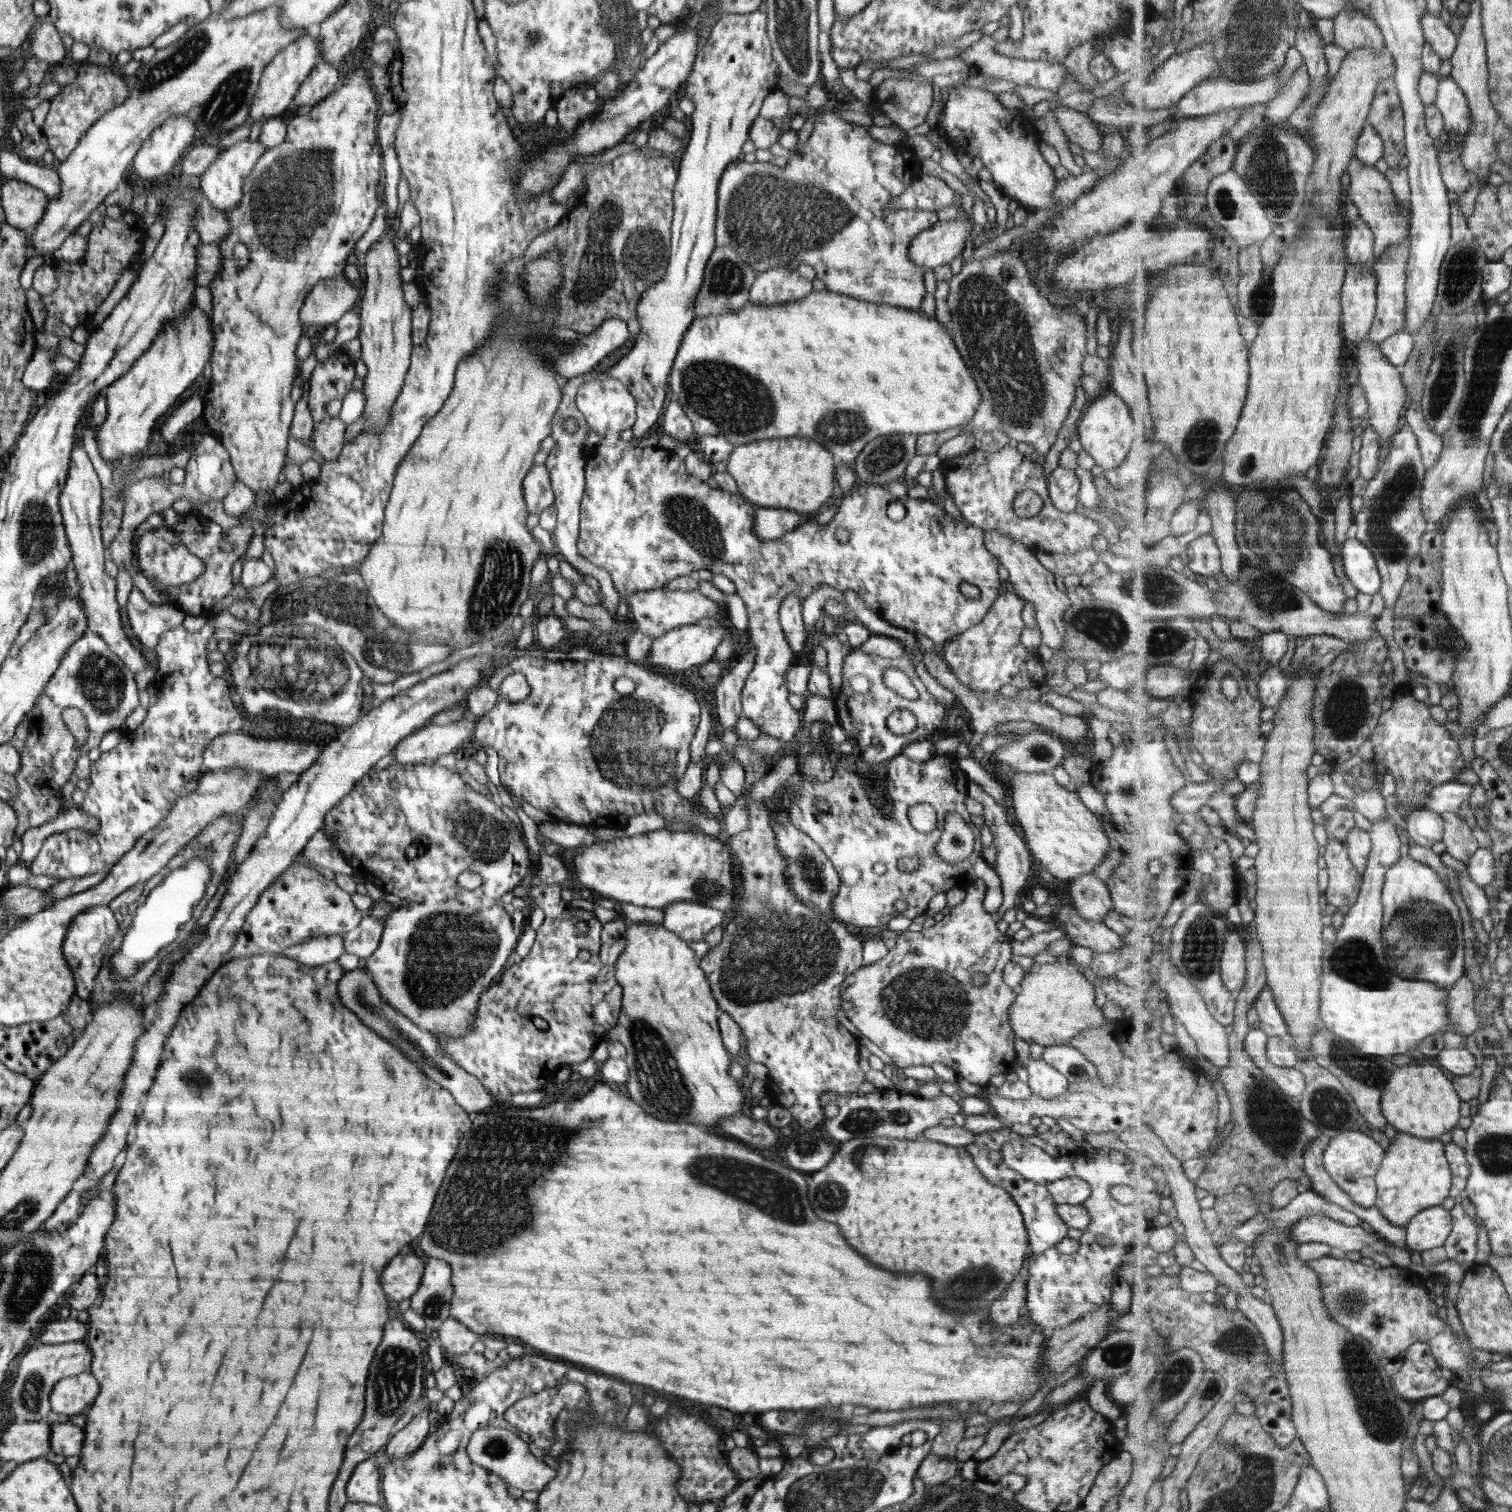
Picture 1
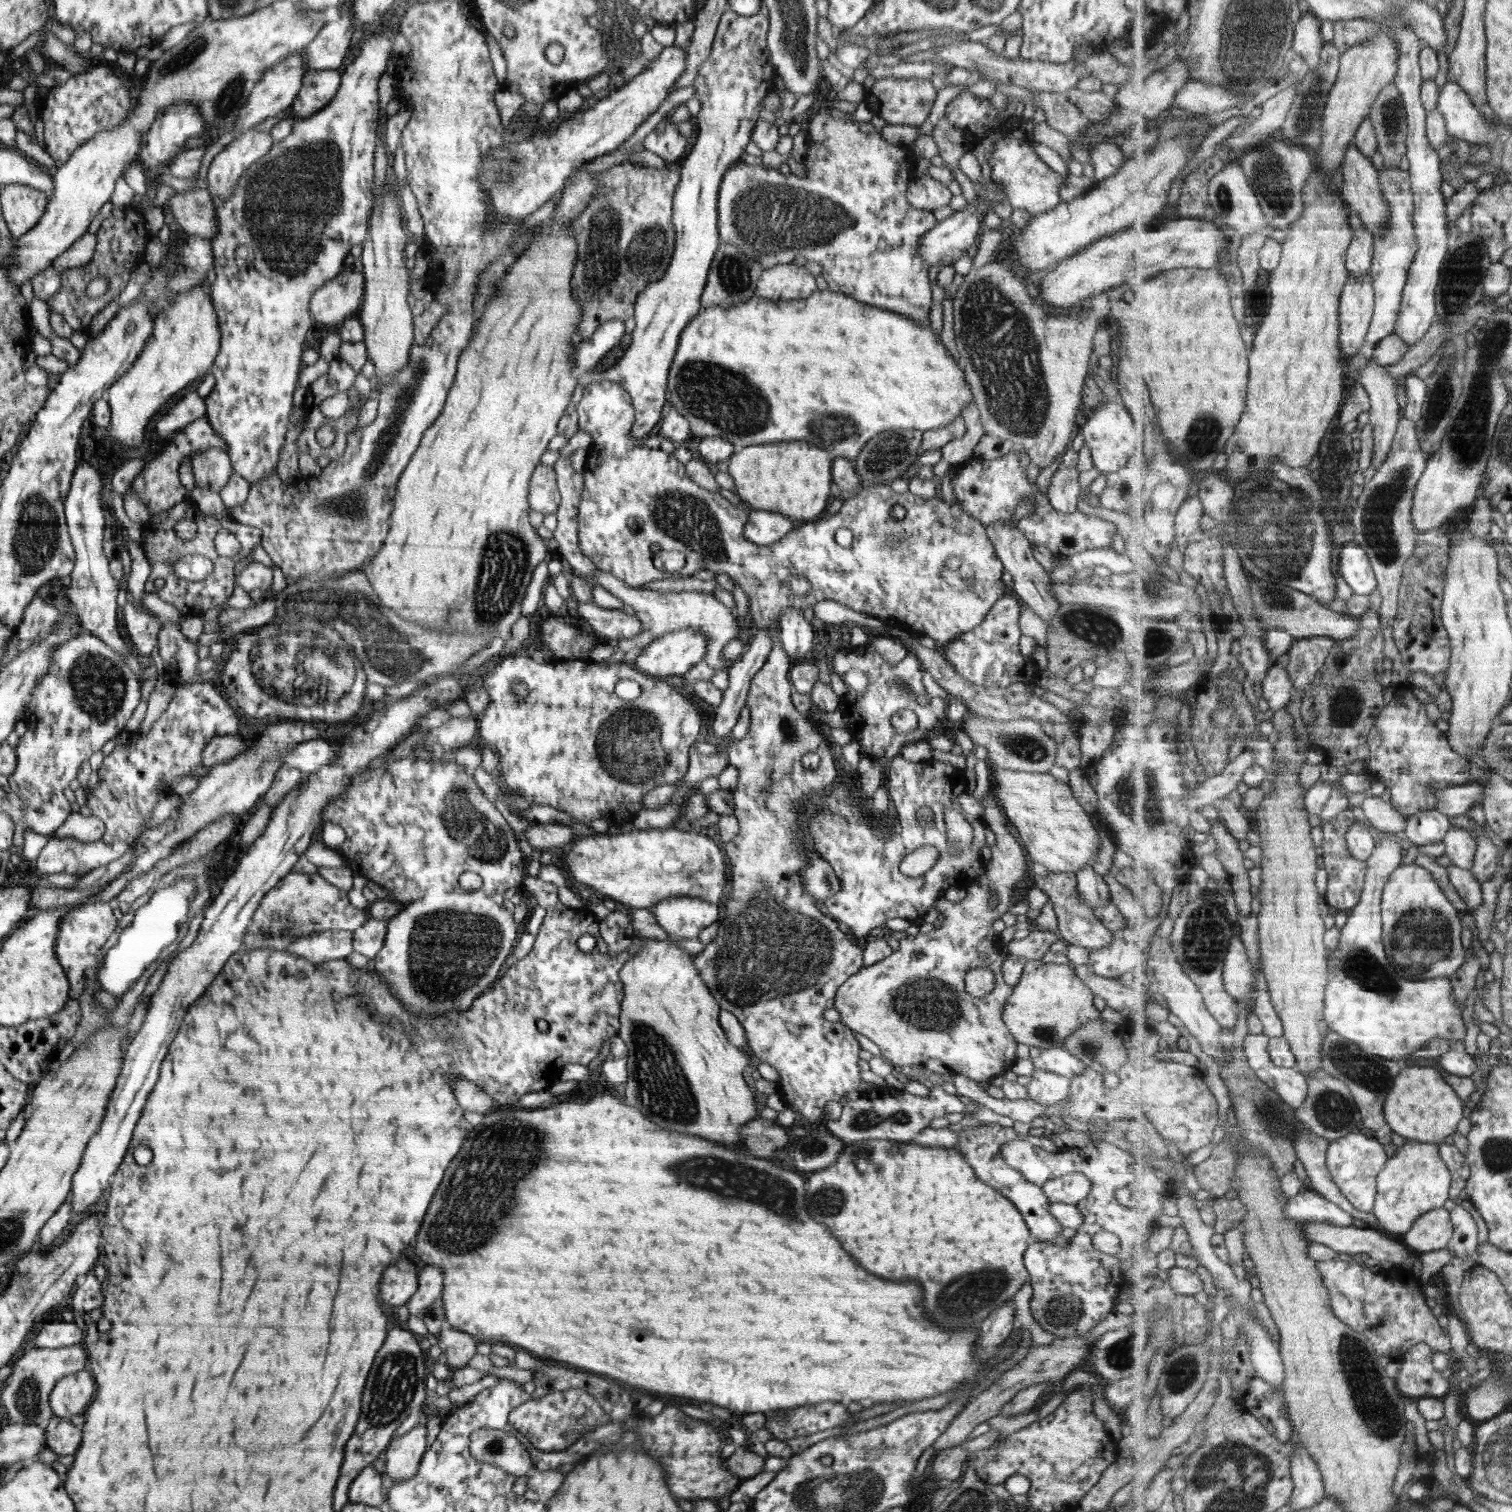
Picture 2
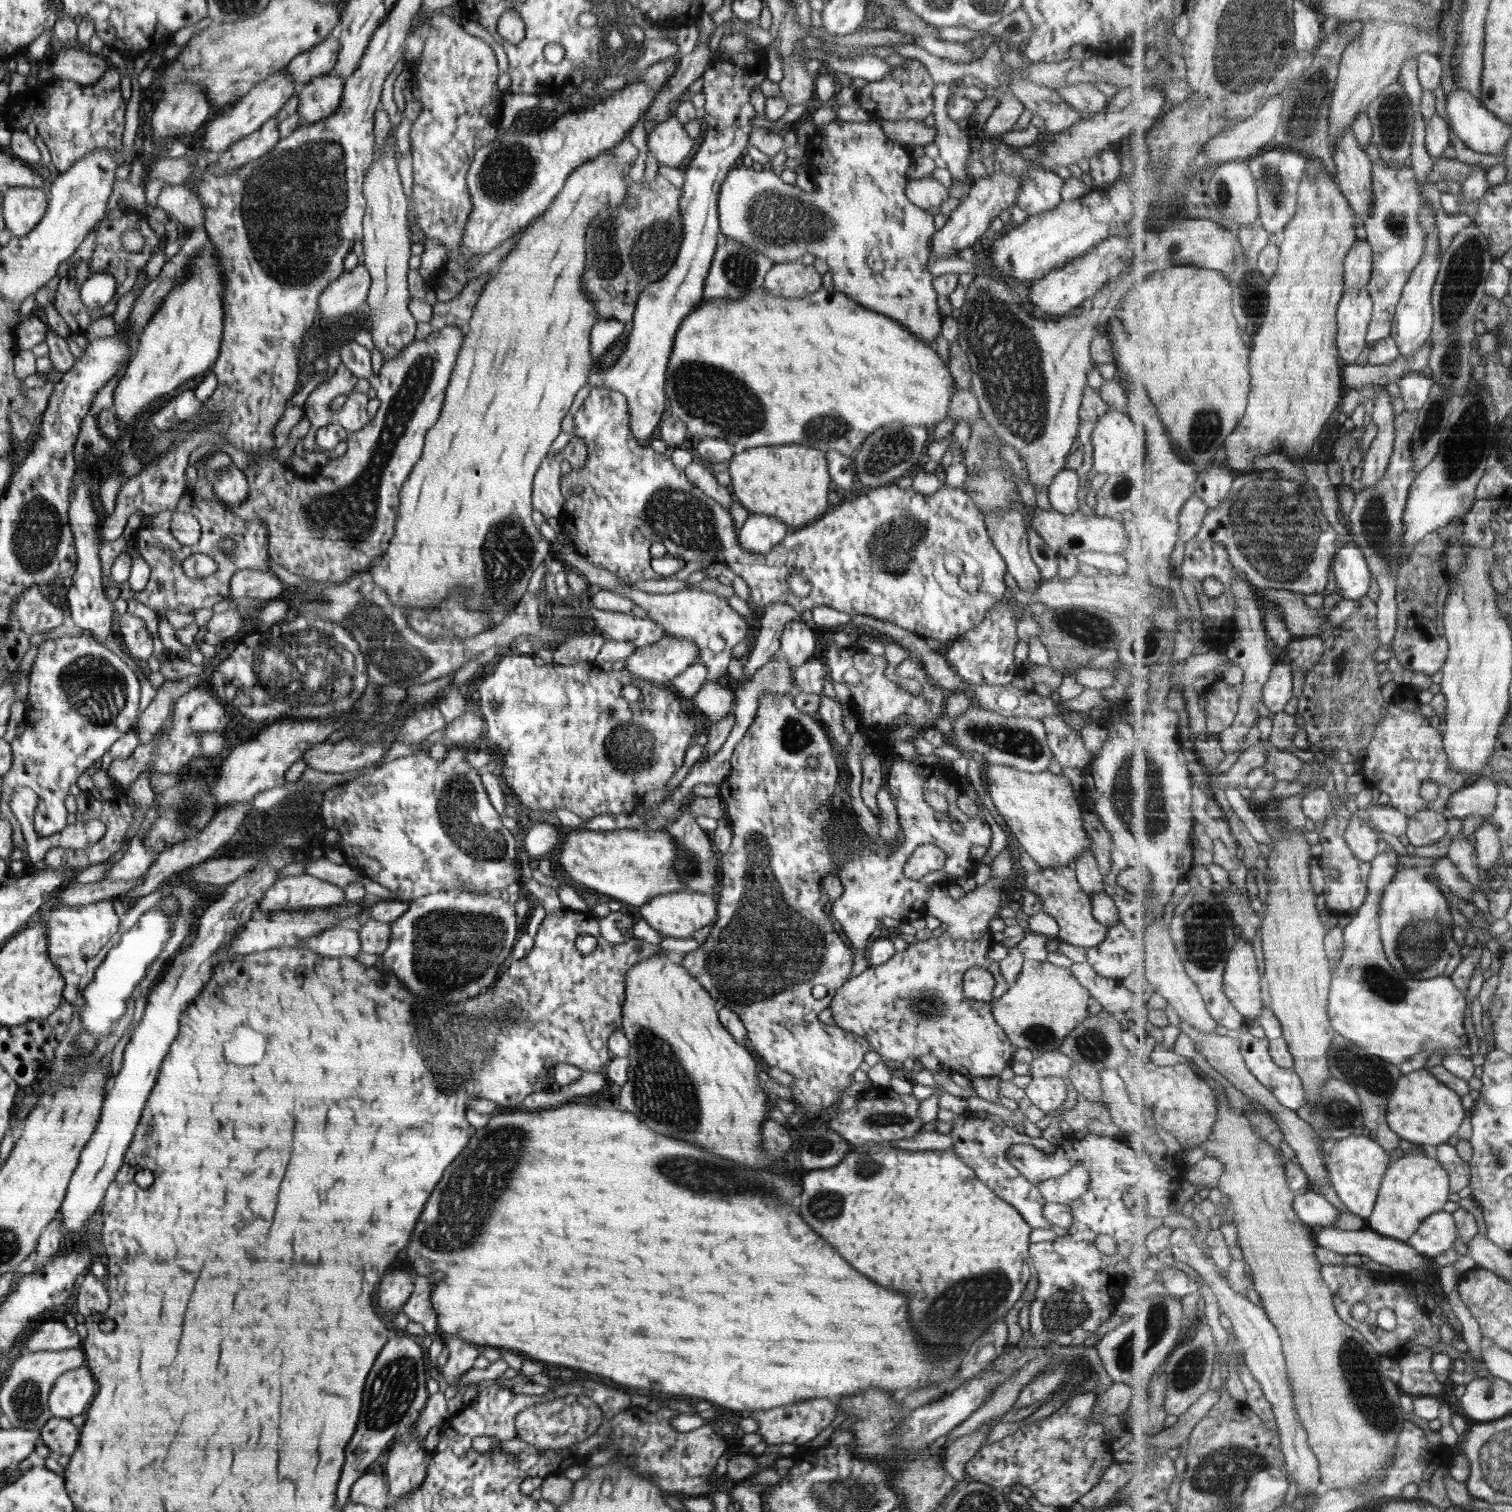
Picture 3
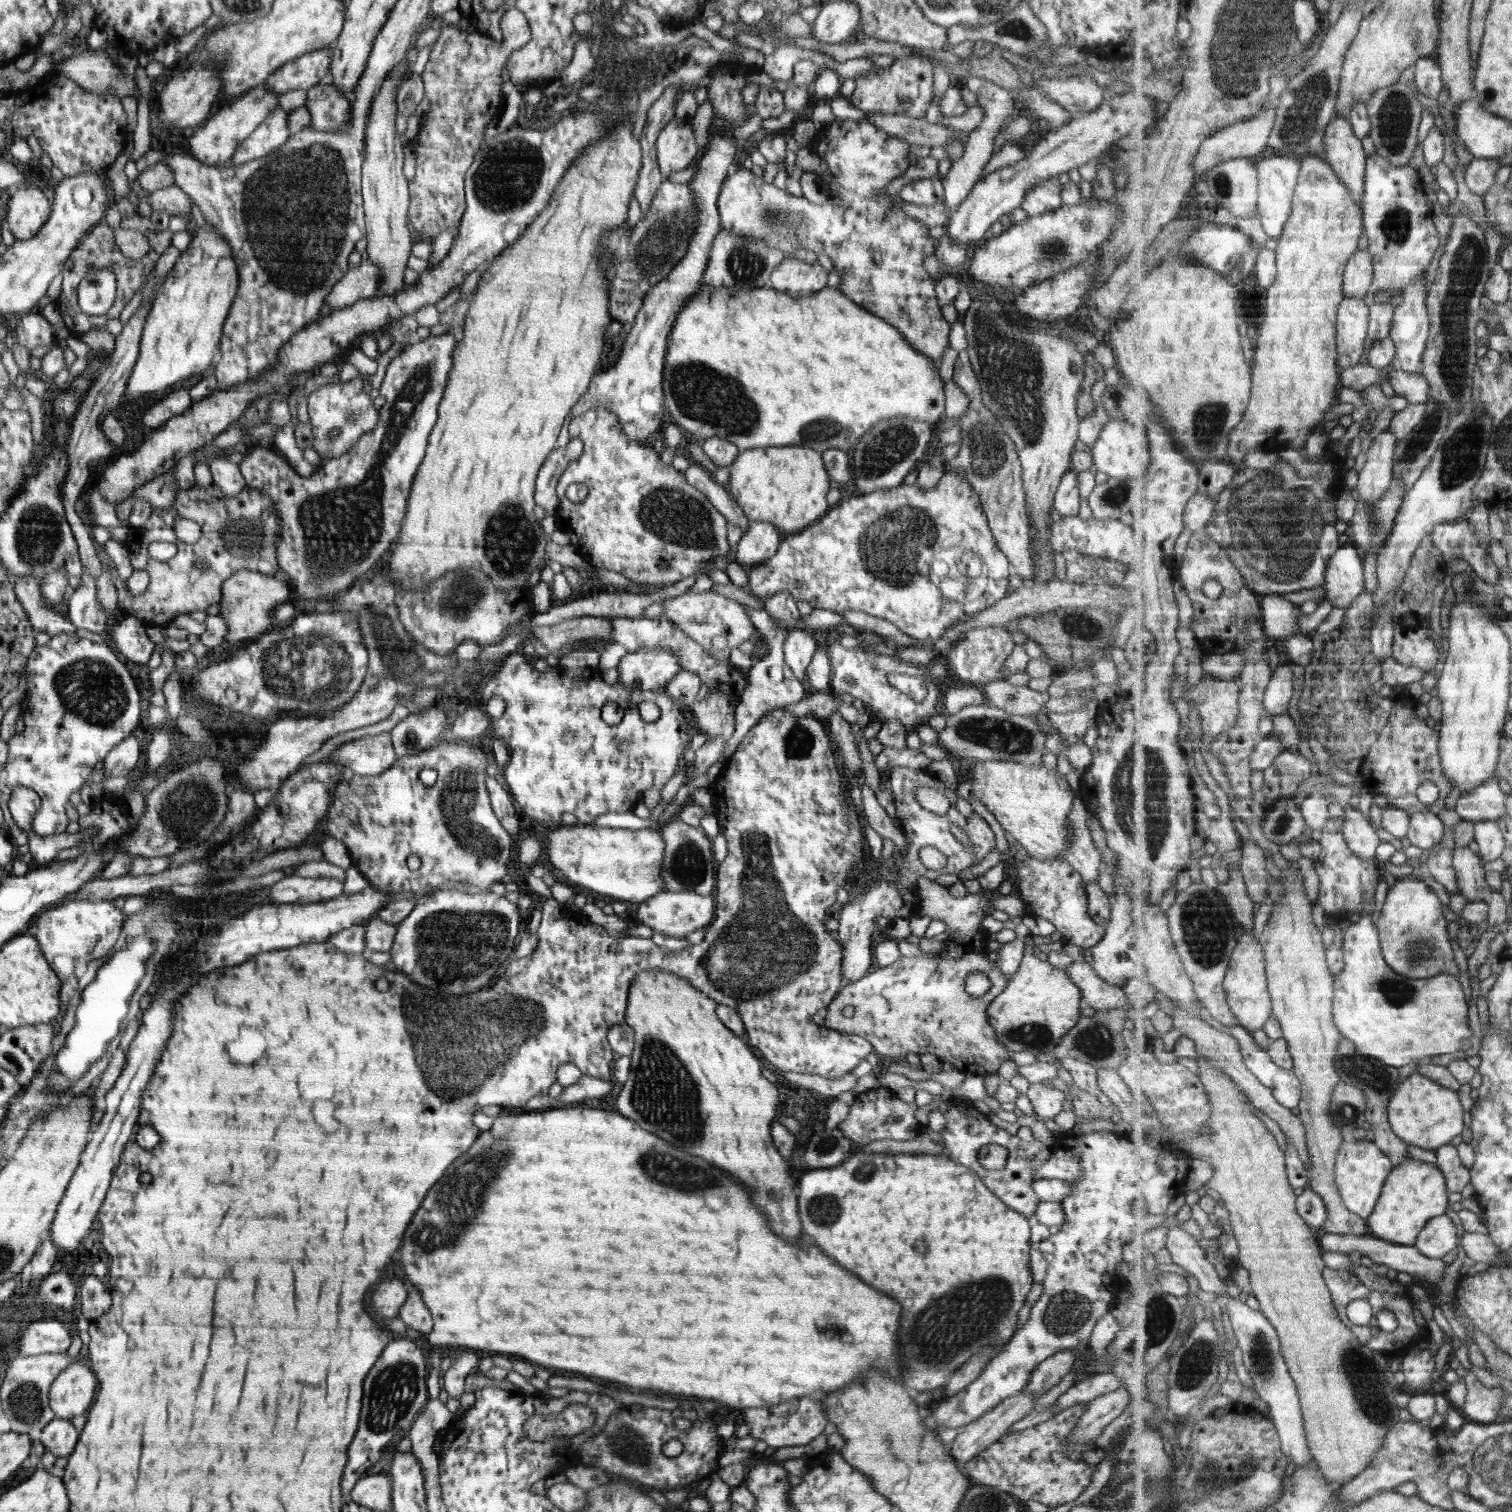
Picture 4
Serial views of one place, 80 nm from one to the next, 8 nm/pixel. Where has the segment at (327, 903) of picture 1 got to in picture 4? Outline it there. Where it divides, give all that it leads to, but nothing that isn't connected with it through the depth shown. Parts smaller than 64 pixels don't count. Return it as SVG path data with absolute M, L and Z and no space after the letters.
M289 872L270 890L270 904L320 903L344 894L344 883L335 878L302 878Z

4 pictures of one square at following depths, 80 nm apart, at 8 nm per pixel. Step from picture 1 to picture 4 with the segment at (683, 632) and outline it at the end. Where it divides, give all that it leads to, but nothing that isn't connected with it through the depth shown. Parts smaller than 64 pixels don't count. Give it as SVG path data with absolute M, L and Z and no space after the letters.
M650 647L637 650L633 653L626 653L620 662L619 677L620 686L628 692L637 692L645 695L650 691L664 690L668 683L681 671L681 664L677 656L667 648Z

